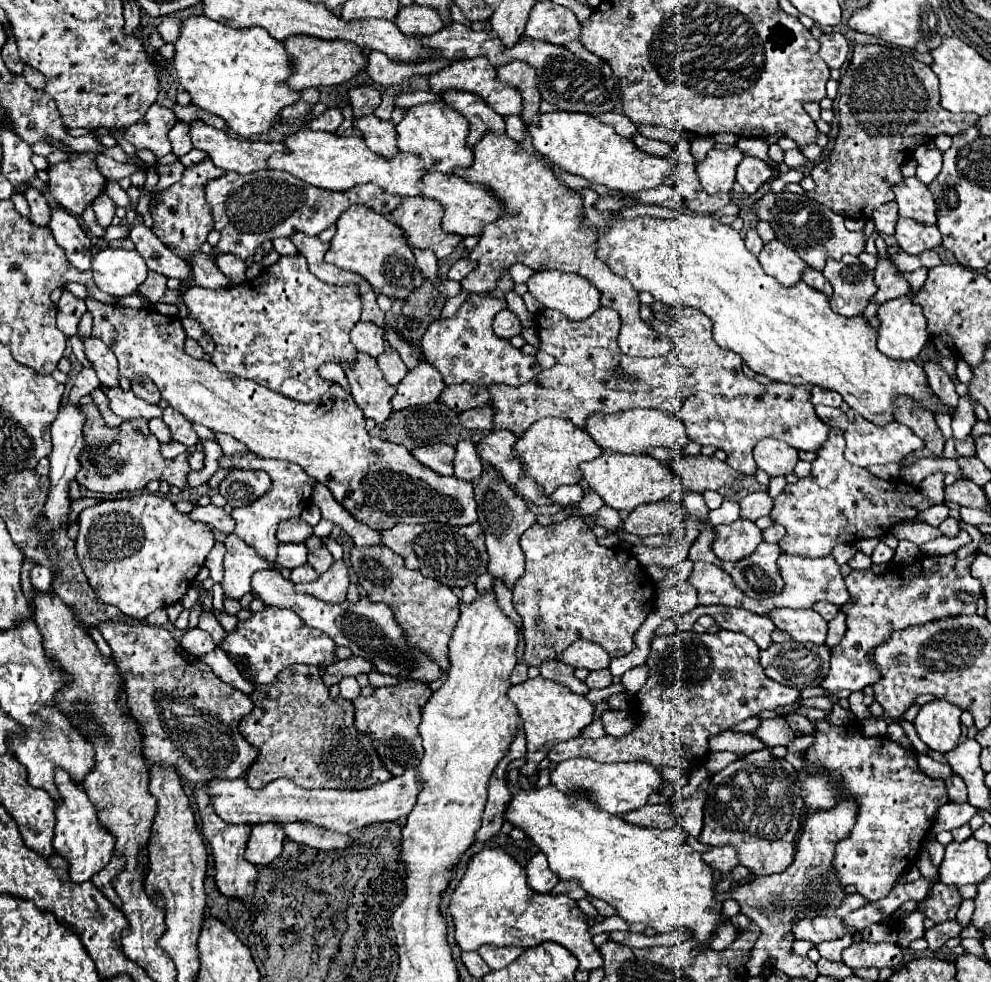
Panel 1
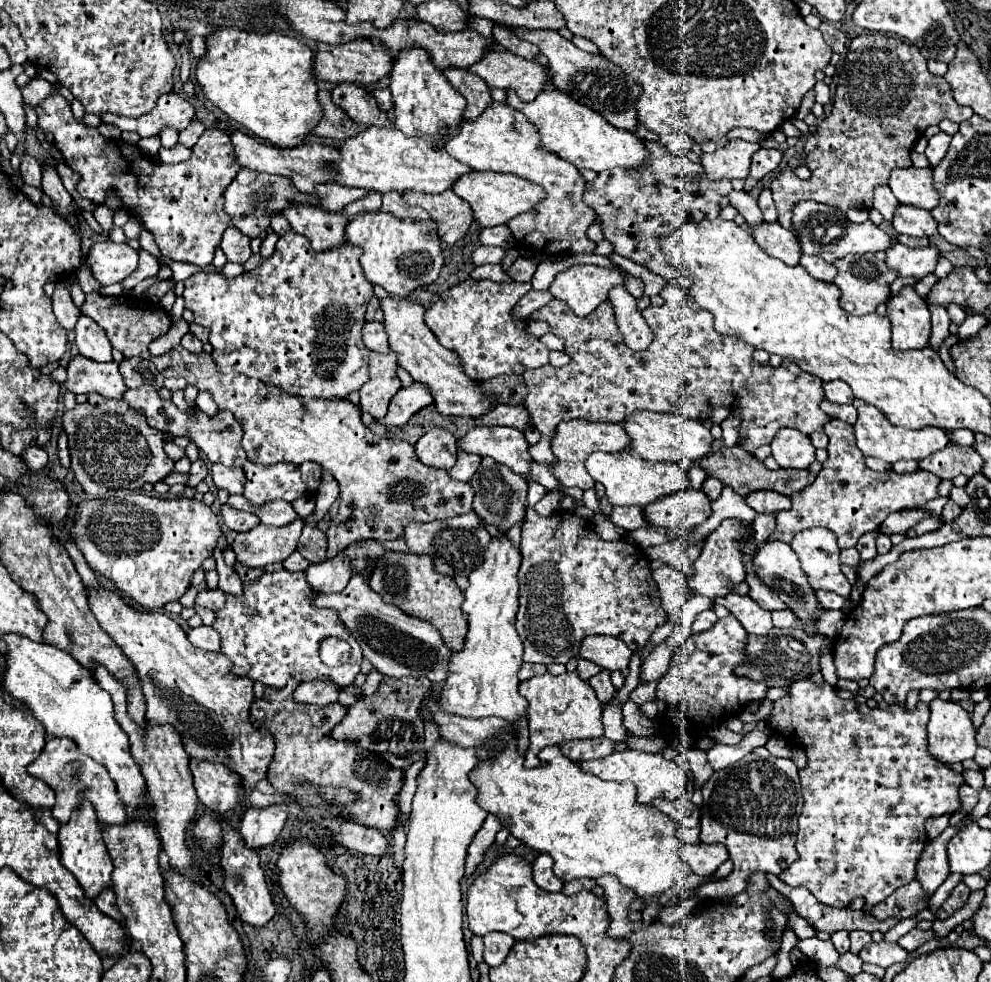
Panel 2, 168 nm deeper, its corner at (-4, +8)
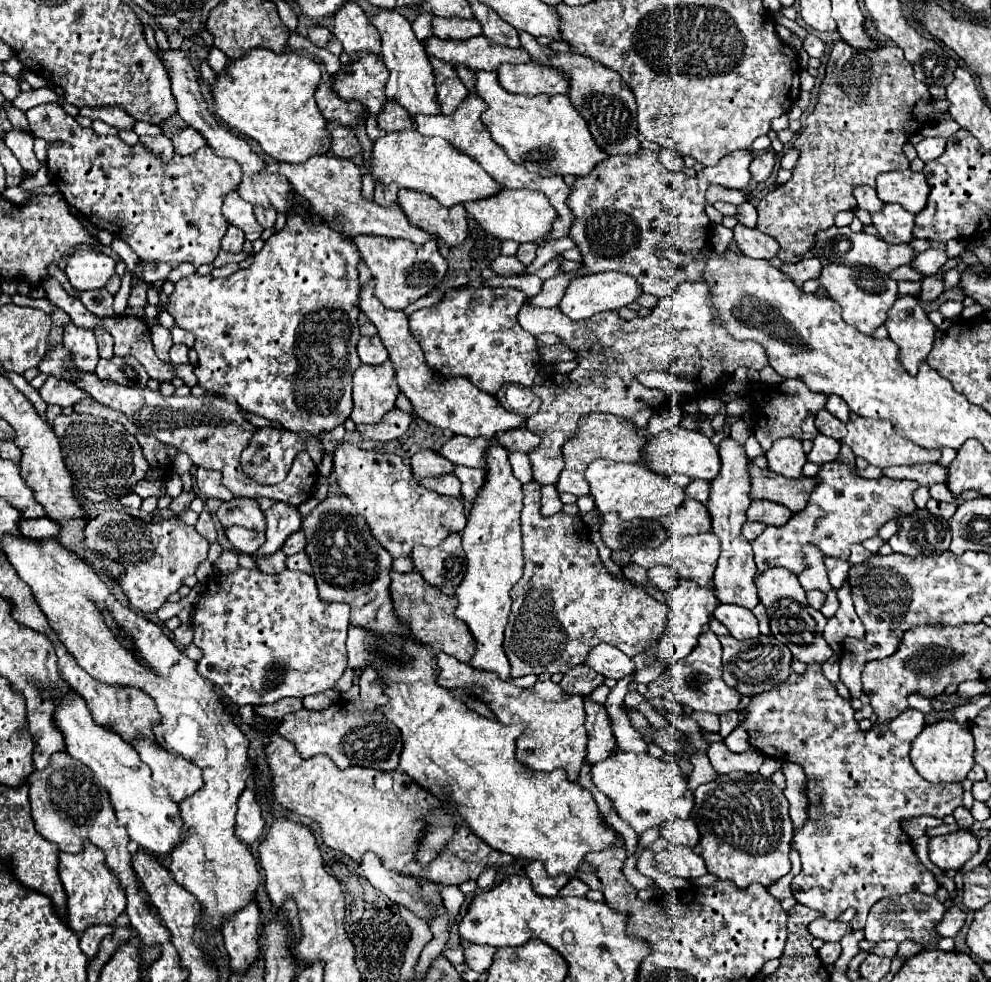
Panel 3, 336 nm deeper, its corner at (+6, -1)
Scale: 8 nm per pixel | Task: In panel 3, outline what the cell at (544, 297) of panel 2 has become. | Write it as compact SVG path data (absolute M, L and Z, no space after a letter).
M641 148L637 154L631 154L631 156L611 156L605 162L599 162L593 168L593 172L575 180L571 194L567 198L567 204L571 206L571 212L573 212L569 238L581 250L581 256L583 256L581 270L559 272L557 276L547 278L543 282L541 292L535 298L531 298L529 304L539 306L539 308L555 308L561 302L571 278L607 272L607 270L627 272L631 276L637 276L643 292L653 294L657 298L665 298L673 294L675 268L677 268L677 286L681 282L699 282L705 270L705 262L697 264L697 258L691 258L691 254L699 250L705 252L709 244L711 222L705 214L707 186L709 186L707 182L701 182L699 178L689 178L685 172L667 172L659 164L657 154L645 148Z

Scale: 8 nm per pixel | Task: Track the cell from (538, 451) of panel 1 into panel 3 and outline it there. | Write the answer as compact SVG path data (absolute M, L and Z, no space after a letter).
M589 414L579 422L579 432L573 440L569 440L563 446L563 458L567 468L561 472L561 478L557 482L559 492L569 492L575 496L589 494L589 484L585 482L585 470L587 466L597 458L609 458L617 462L641 462L643 460L643 446L647 438L623 418L617 418L613 414Z

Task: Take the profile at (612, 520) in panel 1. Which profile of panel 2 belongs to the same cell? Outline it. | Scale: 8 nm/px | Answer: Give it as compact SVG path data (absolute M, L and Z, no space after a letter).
M631 505L631 507L613 507L609 519L627 529L627 531L633 531L633 529L639 529L639 527L647 527L647 521L645 521L645 515L643 515L643 509L637 507L637 505Z

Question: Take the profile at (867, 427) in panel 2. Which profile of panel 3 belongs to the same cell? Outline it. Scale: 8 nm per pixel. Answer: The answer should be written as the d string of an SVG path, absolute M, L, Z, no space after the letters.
M857 418L855 422L847 422L847 430L849 430L849 434L843 438L843 444L847 444L855 456L865 458L869 464L879 466L879 468L889 468L895 464L911 466L911 464L923 464L923 462L935 464L941 458L941 450L927 450L927 448L921 448L921 446L909 442L907 438L899 436L893 430L891 422L885 422L885 420Z

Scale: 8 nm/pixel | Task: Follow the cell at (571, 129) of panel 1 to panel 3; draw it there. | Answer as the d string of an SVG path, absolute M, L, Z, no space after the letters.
M475 70L475 90L487 104L485 114L481 114L481 122L485 124L487 132L507 152L507 156L525 170L541 176L587 176L595 164L607 158L607 154L595 144L587 122L579 110L571 106L567 96L511 94L501 88L495 72L485 70Z

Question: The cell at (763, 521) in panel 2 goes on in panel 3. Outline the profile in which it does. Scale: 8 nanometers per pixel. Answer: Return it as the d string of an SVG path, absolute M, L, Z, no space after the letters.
M745 522L745 526L743 526L743 536L747 538L747 540L755 540L761 532L765 530L765 524L761 524L761 522Z

